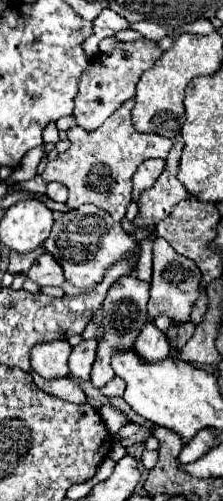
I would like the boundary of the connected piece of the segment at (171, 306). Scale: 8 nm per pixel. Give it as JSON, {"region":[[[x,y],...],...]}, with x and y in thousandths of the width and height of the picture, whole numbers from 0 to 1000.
{"region":[[[704,471],[686,483],[686,563],[677,563],[677,595],[659,607],[668,631],[677,635],[758,631],[794,647],[857,643],[857,619],[883,595],[901,591],[901,555],[910,547],[857,515],[785,503],[740,475]]]}

